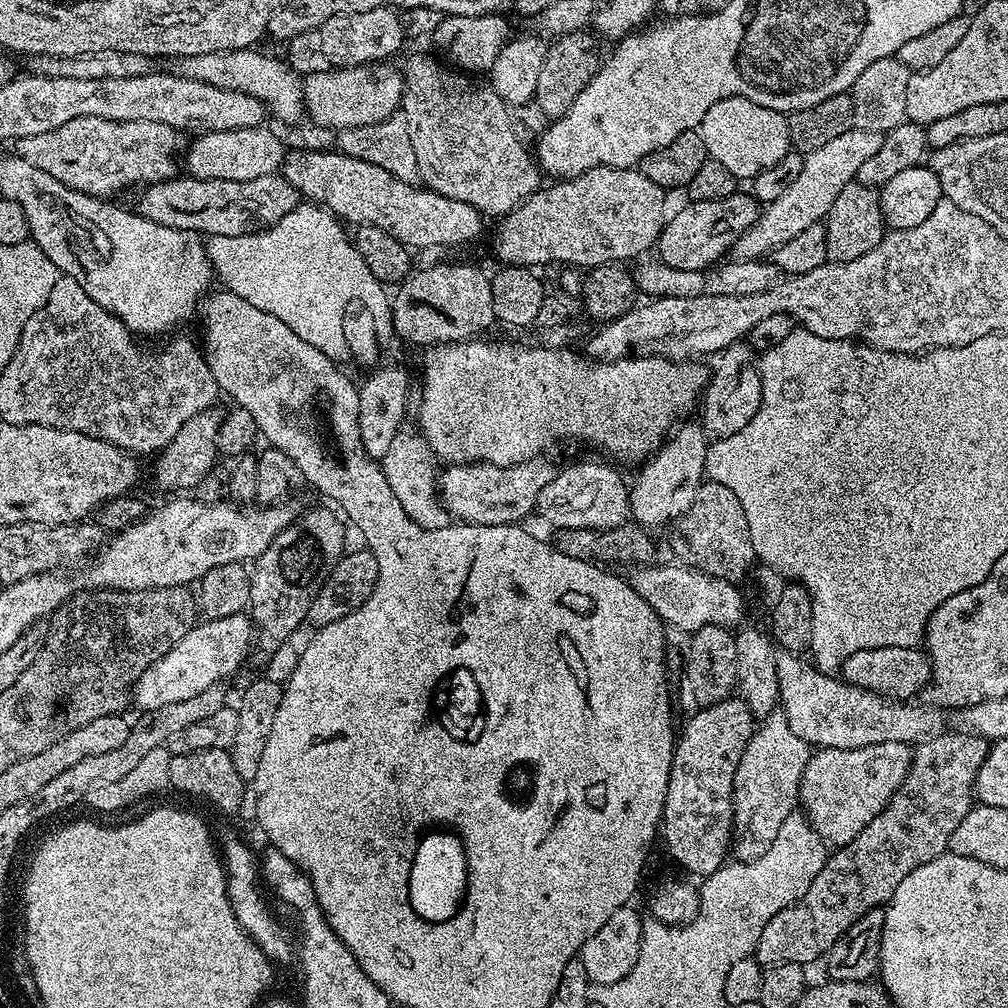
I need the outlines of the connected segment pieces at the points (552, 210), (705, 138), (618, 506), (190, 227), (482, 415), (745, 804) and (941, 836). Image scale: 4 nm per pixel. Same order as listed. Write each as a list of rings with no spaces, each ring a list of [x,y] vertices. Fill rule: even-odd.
[[[599,164],[597,168],[591,168],[586,170],[582,174],[577,176],[569,176],[567,178],[557,179],[555,182],[552,182],[552,185],[547,188],[547,186],[541,187],[539,190],[532,193],[524,203],[518,205],[516,208],[512,209],[511,212],[507,212],[505,216],[499,217],[498,223],[500,224],[496,228],[496,233],[492,236],[492,248],[496,251],[496,256],[500,259],[499,263],[504,266],[537,266],[536,264],[560,264],[559,266],[571,266],[577,270],[591,270],[599,266],[600,264],[614,264],[617,262],[629,262],[628,260],[635,261],[637,258],[635,256],[640,256],[644,251],[651,249],[655,245],[656,239],[660,237],[660,231],[663,230],[666,223],[666,211],[664,212],[664,196],[666,196],[665,189],[659,188],[654,182],[650,182],[650,178],[646,178],[646,174],[639,167],[633,166],[631,168],[607,168],[604,164]]]
[[[731,96],[722,98],[706,110],[706,118],[702,118],[698,129],[702,142],[708,151],[708,159],[714,162],[722,162],[730,174],[734,174],[737,181],[748,182],[755,178],[762,170],[774,166],[793,147],[794,137],[789,127],[789,117],[778,110],[770,110],[759,104],[758,100],[751,100],[745,96]]]
[[[572,464],[569,468],[561,467],[556,477],[542,490],[536,499],[535,511],[546,523],[552,524],[553,529],[557,528],[613,528],[629,523],[630,513],[628,511],[628,489],[629,485],[608,464]]]
[[[180,174],[171,180],[150,184],[139,189],[134,210],[150,222],[177,228],[183,232],[203,234],[205,237],[230,236],[241,231],[243,224],[271,226],[278,223],[286,214],[293,212],[301,203],[302,197],[295,188],[284,183],[279,175],[258,177],[253,181],[197,180],[189,174]]]
[[[473,338],[451,342],[449,344],[433,344],[424,356],[424,393],[420,396],[420,428],[432,447],[432,452],[438,459],[449,464],[493,464],[494,466],[510,466],[521,464],[527,460],[537,459],[547,448],[555,446],[559,440],[585,440],[596,448],[605,448],[611,459],[637,460],[643,462],[664,443],[666,437],[677,427],[678,421],[692,407],[697,407],[706,387],[706,368],[696,362],[673,362],[663,356],[625,356],[623,360],[593,362],[591,359],[579,356],[568,348],[531,348],[528,344],[511,344],[508,340],[484,340],[488,338]]]
[[[775,710],[759,721],[753,731],[750,742],[742,754],[742,762],[738,762],[738,770],[734,770],[734,786],[732,787],[732,838],[730,852],[736,860],[753,860],[770,848],[770,842],[778,836],[778,829],[788,816],[797,811],[800,799],[800,778],[806,768],[810,755],[810,745],[794,730],[790,730],[790,722],[786,722],[786,714]]]
[[[945,730],[930,740],[917,743],[912,748],[912,765],[908,776],[900,789],[890,798],[882,814],[878,814],[878,818],[874,818],[874,822],[870,822],[870,826],[866,826],[866,830],[862,830],[858,838],[854,838],[848,844],[839,845],[829,855],[822,870],[818,870],[818,878],[810,882],[810,890],[806,890],[806,894],[797,904],[778,910],[778,914],[774,914],[774,918],[770,918],[766,926],[762,926],[754,959],[762,966],[808,966],[811,960],[816,960],[819,956],[820,959],[827,957],[834,942],[838,942],[838,938],[842,938],[842,934],[846,934],[846,930],[850,930],[850,926],[854,926],[858,918],[862,918],[870,910],[883,909],[887,905],[894,890],[898,890],[902,878],[906,878],[906,874],[918,870],[918,866],[934,858],[945,855],[948,852],[950,834],[954,834],[958,822],[962,822],[962,818],[966,818],[966,814],[974,807],[976,775],[989,747],[989,741],[980,736],[951,730]]]

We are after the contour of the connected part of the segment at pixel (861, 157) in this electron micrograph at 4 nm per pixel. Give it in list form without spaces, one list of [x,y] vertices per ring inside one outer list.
[[[848,126],[825,145],[811,149],[804,156],[804,165],[798,179],[780,197],[774,198],[774,202],[763,205],[756,224],[736,237],[730,249],[731,255],[737,260],[759,260],[767,257],[778,246],[790,242],[790,238],[802,234],[802,230],[821,223],[842,188],[855,181],[862,162],[868,161],[880,149],[881,143],[881,133],[859,126]]]

